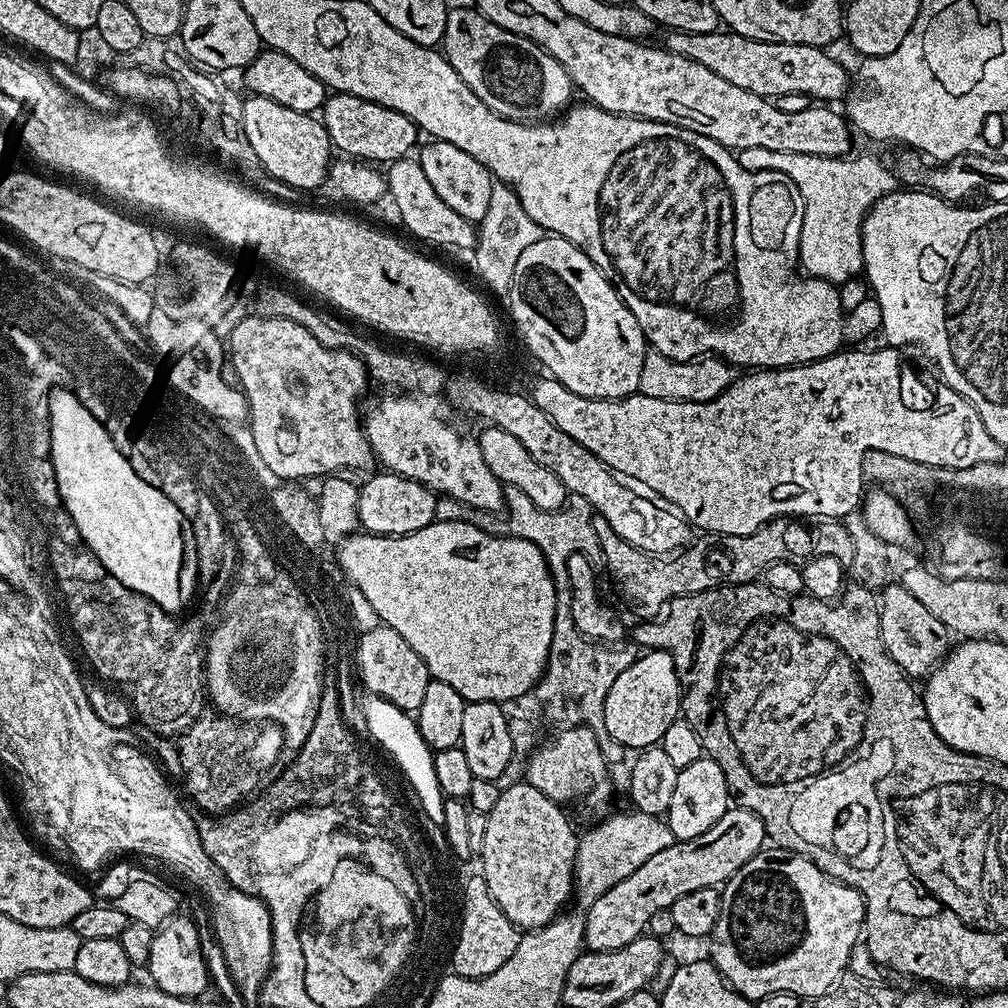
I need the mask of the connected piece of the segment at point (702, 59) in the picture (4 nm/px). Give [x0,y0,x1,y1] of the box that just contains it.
[662,30,849,102]

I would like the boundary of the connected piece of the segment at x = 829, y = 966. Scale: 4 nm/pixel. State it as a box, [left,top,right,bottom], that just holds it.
[710,850,864,1002]

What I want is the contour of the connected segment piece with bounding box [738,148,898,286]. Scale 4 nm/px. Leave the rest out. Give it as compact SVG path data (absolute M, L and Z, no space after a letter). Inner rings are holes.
M761 148L739 149L738 159L743 168L757 172L763 168L772 168L776 172L784 172L798 186L800 197L804 203L804 213L800 216L800 251L798 264L809 277L826 280L833 286L840 286L843 280L851 276L861 275L864 267L864 247L860 244L860 229L864 226L864 217L868 209L881 200L887 192L897 187L898 181L891 171L888 172L872 156L811 156L810 154L790 154L778 150L762 150Z

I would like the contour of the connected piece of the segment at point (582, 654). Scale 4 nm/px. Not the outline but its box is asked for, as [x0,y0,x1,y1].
[534,603,638,765]

